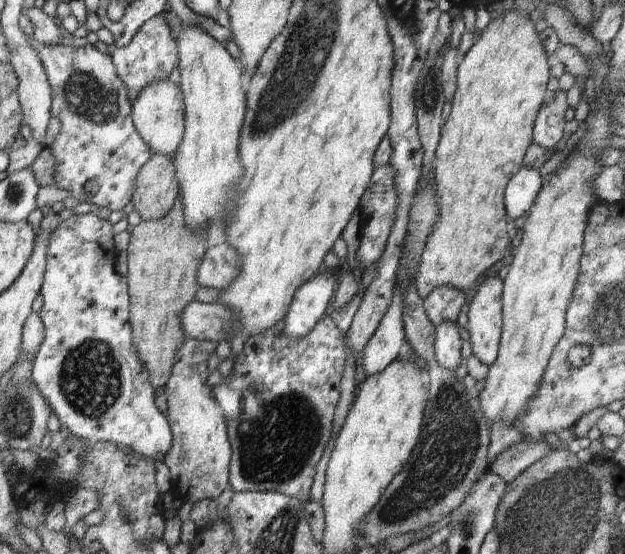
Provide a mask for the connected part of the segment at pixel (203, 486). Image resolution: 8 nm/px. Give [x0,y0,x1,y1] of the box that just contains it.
[163,336,232,503]

